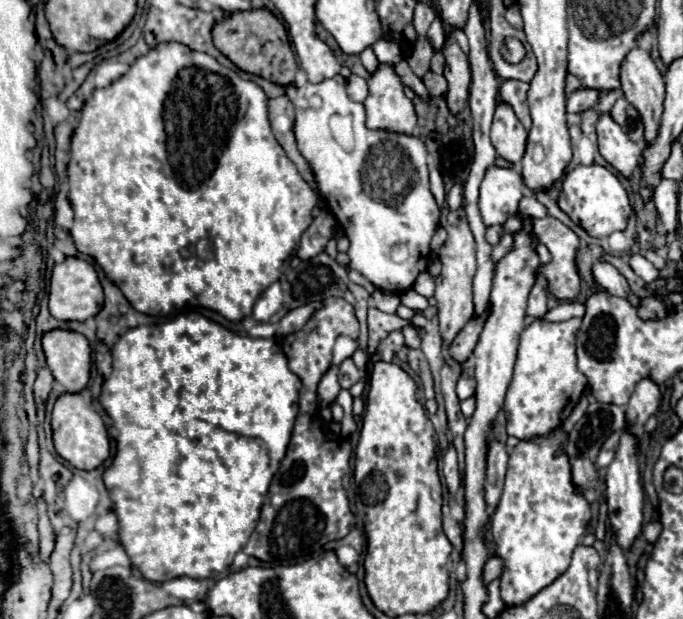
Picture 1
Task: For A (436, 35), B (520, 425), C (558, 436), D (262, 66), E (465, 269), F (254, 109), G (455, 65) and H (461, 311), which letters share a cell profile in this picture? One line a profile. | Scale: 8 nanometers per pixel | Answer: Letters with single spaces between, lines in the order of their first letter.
A
B
C
D
E H
F
G

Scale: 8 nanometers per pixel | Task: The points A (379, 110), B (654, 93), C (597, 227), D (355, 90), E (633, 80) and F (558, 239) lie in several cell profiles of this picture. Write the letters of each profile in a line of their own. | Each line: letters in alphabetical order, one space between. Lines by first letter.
A
B E
C
D
F

